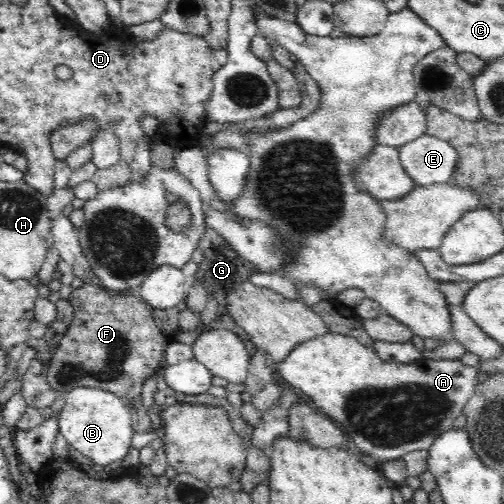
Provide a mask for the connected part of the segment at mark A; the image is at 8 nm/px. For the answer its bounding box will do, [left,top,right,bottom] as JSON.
[277,333,478,461]

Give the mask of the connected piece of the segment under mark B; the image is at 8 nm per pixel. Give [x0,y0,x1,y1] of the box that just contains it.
[58,387,134,471]

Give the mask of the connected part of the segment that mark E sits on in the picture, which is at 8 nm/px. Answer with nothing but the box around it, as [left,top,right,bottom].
[398,133,459,186]

